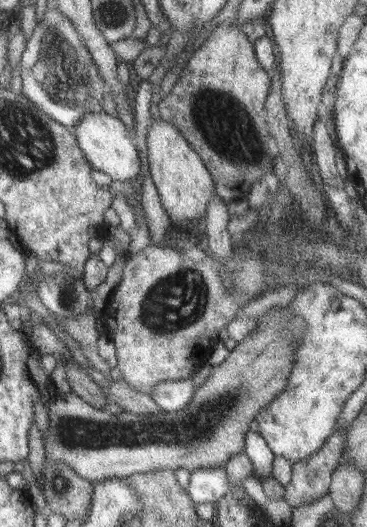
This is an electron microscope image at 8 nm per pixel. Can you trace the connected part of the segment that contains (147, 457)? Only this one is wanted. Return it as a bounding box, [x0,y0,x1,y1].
[43,315,305,484]

